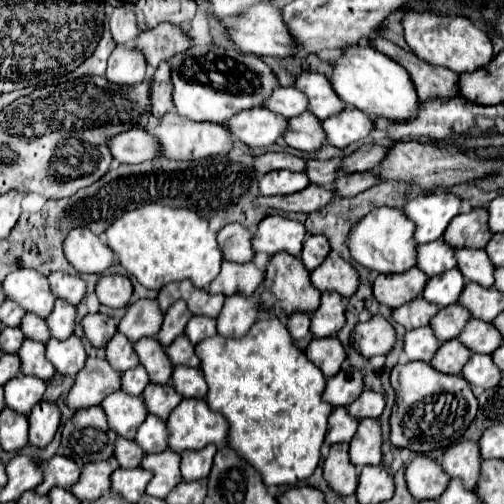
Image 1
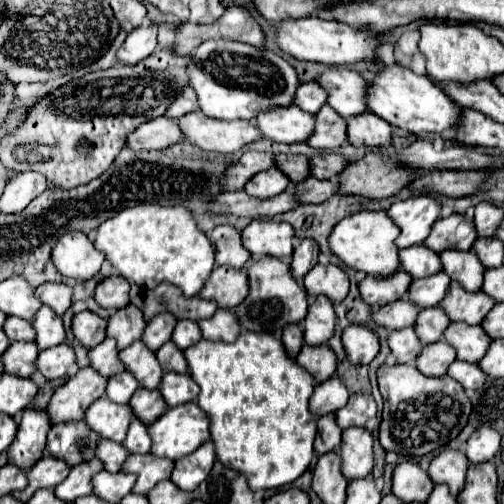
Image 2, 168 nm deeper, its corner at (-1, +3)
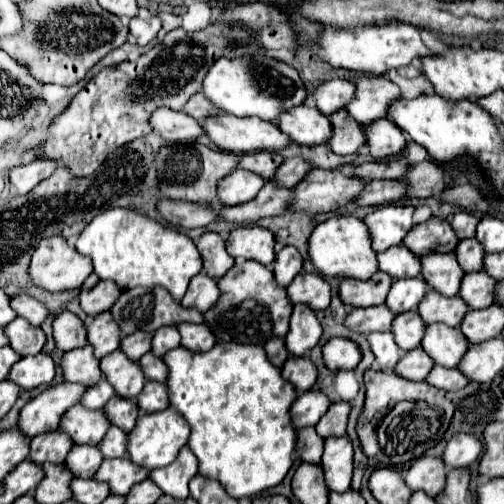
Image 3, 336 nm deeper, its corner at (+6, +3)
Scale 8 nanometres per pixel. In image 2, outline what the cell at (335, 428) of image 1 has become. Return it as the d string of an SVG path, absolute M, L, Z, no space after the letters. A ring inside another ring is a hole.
M323 415L317 421L317 425L319 425L319 439L321 441L315 441L315 451L319 455L323 455L323 453L329 453L335 447L339 447L343 429L339 425L335 425L335 415Z

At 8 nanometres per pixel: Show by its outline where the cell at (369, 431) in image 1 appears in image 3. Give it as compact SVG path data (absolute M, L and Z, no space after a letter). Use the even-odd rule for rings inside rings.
M334 437L324 441L324 455L322 455L322 471L324 471L324 481L328 491L344 493L350 489L352 481L352 443L350 439L344 437Z

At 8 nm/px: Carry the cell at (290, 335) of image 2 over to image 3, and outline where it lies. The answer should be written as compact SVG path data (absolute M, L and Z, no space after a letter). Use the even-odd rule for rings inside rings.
M268 339L268 343L264 345L264 351L266 351L270 363L276 367L282 367L284 361L288 359L288 351L286 351L282 339Z

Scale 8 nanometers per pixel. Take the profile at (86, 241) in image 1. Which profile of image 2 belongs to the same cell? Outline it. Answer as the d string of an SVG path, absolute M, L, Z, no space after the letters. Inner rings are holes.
M81 231L65 233L53 247L51 257L65 277L81 281L95 277L105 261L105 255L97 251L93 241Z

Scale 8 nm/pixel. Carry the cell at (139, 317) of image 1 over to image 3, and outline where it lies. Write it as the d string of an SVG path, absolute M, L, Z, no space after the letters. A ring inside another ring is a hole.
M104 311L94 317L90 325L86 325L88 331L88 343L94 347L96 359L102 359L104 355L116 351L120 347L120 329L116 321L112 319L110 311Z

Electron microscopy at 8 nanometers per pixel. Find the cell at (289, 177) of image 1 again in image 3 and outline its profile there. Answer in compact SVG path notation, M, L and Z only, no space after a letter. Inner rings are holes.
M236 169L218 183L218 201L222 205L240 205L258 195L266 181L246 169Z

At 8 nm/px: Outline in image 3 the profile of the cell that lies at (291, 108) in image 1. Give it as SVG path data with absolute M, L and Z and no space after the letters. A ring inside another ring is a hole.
M332 79L316 87L316 91L310 97L310 103L314 103L324 115L332 115L344 109L354 99L354 95L356 95L356 85L352 81Z

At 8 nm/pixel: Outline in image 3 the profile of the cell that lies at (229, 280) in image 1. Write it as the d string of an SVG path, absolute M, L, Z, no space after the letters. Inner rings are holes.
M204 271L198 273L196 277L192 277L190 281L190 287L186 291L186 295L182 297L180 305L182 307L194 307L198 309L200 313L208 311L220 297L220 291L218 291L218 285L216 285L216 279L208 277Z

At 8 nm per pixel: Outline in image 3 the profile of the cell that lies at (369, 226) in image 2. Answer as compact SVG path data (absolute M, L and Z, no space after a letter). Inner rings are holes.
M330 217L320 223L308 239L308 255L314 269L328 277L356 277L366 281L378 271L376 253L372 251L366 225L356 217Z

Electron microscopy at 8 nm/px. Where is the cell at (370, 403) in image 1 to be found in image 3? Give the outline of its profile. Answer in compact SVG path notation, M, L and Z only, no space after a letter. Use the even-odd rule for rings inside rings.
M332 403L328 407L328 411L324 413L324 417L318 421L318 425L314 427L316 433L326 439L326 437L342 437L346 433L346 421L348 421L348 413L350 413L350 405L348 403Z

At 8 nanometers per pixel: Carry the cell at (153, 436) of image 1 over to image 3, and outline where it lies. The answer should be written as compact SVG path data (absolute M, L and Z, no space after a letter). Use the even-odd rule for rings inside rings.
M110 427L108 433L104 435L104 439L100 441L98 449L102 453L104 459L114 459L114 457L128 457L126 453L126 443L128 443L128 435L124 431L120 431L118 427Z

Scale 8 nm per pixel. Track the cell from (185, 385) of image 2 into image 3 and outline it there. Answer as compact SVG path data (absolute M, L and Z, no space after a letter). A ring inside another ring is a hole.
M146 381L144 389L136 397L136 405L138 405L140 413L156 413L156 411L166 409L170 405L166 385L156 383L156 381Z

